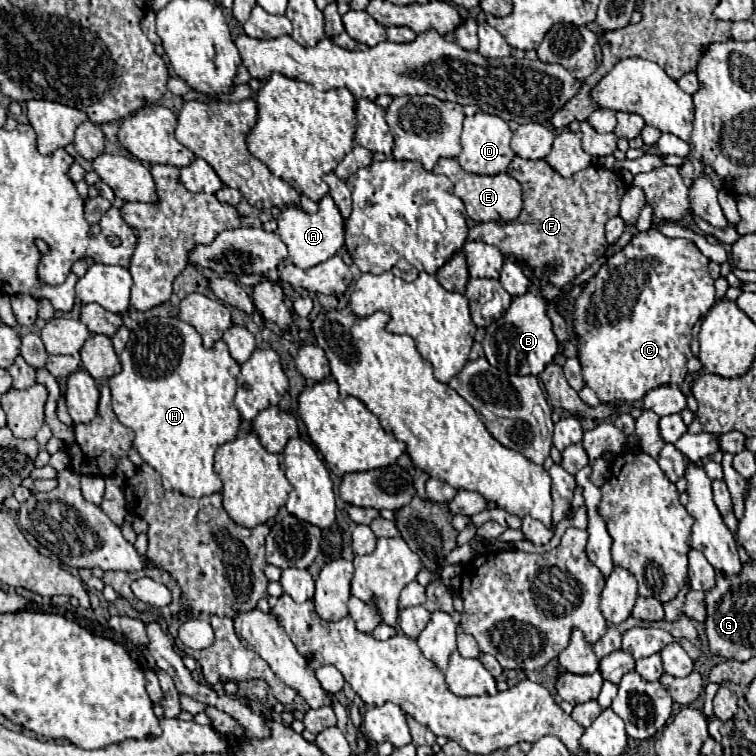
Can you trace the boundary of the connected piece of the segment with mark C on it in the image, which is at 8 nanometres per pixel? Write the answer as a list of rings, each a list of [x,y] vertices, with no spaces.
[[[648,230],[648,232],[638,232],[630,242],[628,246],[624,246],[618,254],[614,254],[600,270],[598,274],[586,282],[582,286],[582,294],[578,296],[576,304],[574,304],[574,334],[578,338],[578,360],[582,364],[582,376],[584,376],[584,382],[586,386],[590,386],[596,396],[600,398],[600,402],[616,402],[616,400],[626,400],[626,402],[638,402],[644,398],[644,392],[652,390],[652,388],[658,388],[658,386],[664,386],[664,384],[670,384],[670,386],[678,386],[684,382],[688,370],[686,370],[686,362],[694,356],[692,354],[692,332],[694,332],[694,326],[698,324],[698,320],[702,316],[708,314],[708,310],[714,306],[716,302],[716,296],[714,296],[714,278],[710,276],[708,272],[708,258],[696,248],[694,242],[690,240],[684,240],[684,238],[668,238],[668,236],[662,236],[660,232],[656,230]]]

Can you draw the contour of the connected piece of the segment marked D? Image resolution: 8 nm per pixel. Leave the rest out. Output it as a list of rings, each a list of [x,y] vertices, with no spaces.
[[[476,112],[474,116],[466,116],[462,130],[462,152],[458,156],[458,162],[466,172],[472,174],[500,174],[508,168],[508,164],[516,156],[514,150],[510,148],[510,140],[512,140],[512,130],[502,118],[486,112]]]

